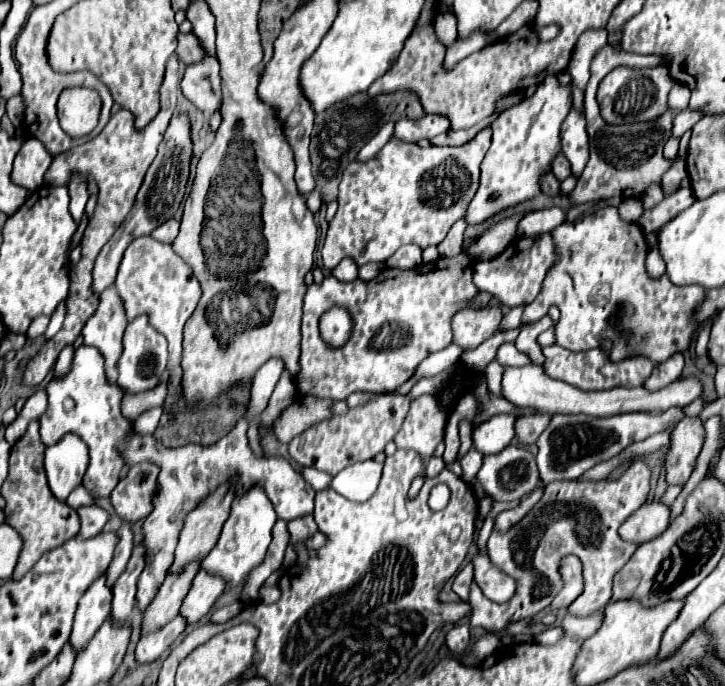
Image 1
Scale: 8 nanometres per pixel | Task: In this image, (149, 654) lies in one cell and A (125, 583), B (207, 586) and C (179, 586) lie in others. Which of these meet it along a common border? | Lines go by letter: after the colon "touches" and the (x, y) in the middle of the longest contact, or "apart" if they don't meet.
A: apart
B: touches (185, 619)
C: touches (161, 626)

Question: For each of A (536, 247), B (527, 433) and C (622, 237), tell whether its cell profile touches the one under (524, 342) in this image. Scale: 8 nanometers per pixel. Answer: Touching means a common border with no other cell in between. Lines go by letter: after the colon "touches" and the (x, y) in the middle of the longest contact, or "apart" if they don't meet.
A: apart
B: apart
C: touches (533, 322)

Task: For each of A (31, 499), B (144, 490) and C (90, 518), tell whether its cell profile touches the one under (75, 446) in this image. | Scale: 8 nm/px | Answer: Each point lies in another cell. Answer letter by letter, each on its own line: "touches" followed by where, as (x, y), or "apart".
A: touches (47, 480)
B: apart
C: apart

